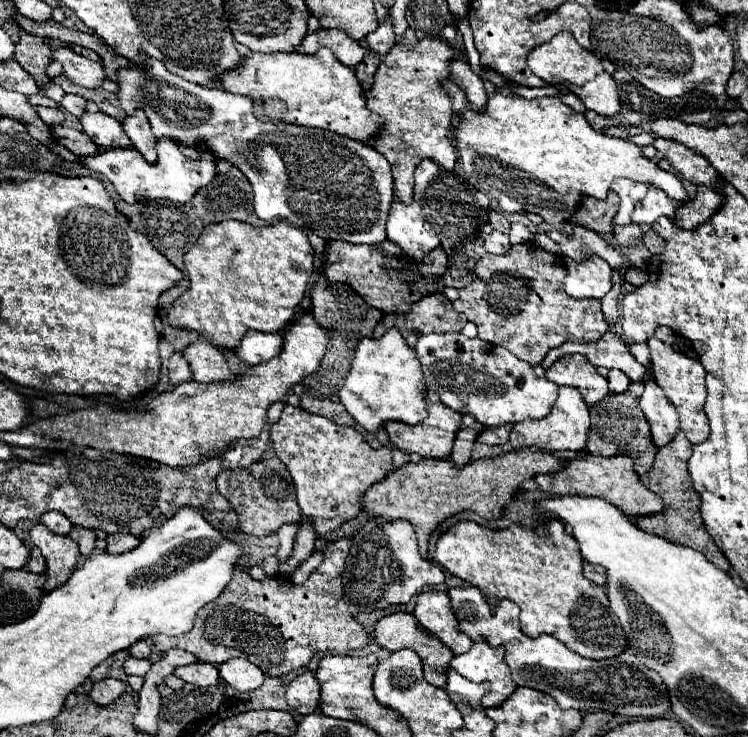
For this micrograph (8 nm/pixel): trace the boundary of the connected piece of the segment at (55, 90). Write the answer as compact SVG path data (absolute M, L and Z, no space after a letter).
M49 82L47 86L41 86L41 90L43 90L43 94L45 94L47 98L51 98L51 100L55 100L55 102L61 102L63 96L65 96L63 88L57 86L57 84L53 84L53 82Z

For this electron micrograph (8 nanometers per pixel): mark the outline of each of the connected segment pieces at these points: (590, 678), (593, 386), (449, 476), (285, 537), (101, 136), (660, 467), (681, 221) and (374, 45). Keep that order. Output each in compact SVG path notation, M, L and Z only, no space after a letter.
M473 586L451 588L447 594L451 598L451 608L455 612L461 630L473 642L477 642L479 636L483 636L491 646L499 646L499 644L505 646L505 662L511 668L513 682L517 686L527 686L543 694L549 694L563 710L569 708L581 712L603 710L631 718L663 718L667 710L671 714L667 686L653 670L649 670L631 652L625 650L605 660L581 658L553 636L541 636L541 638L525 636L519 628L519 606L511 600L501 600L491 614L487 610L487 602Z
M565 354L561 356L551 370L545 374L557 386L573 386L577 388L587 404L597 404L609 394L607 378L599 376L597 370L581 356L581 354Z
M521 448L511 454L501 454L497 458L481 458L465 464L465 468L455 468L449 460L427 460L421 458L417 464L409 462L403 468L391 472L385 480L377 482L365 492L363 510L373 518L405 518L419 532L419 550L423 558L427 556L429 534L445 518L459 514L463 510L473 510L479 516L491 520L499 518L503 506L511 496L521 490L521 482L535 478L539 472L555 472L561 468L561 460L549 452Z
M291 524L291 526L281 526L277 530L277 538L279 538L279 548L277 548L277 560L279 562L285 562L289 560L291 552L293 552L293 540L295 540L295 532L297 532L297 526Z
M93 102L87 104L87 112L81 118L85 134L97 144L105 148L129 148L129 136L123 132L123 126L119 120L103 114L97 110Z
M677 430L675 438L665 444L663 448L659 448L659 454L655 456L653 468L643 474L639 480L643 482L643 486L647 486L649 490L653 490L661 500L663 500L663 510L659 514L649 514L649 516L639 516L633 518L635 524L651 534L657 534L665 540L671 540L675 544L683 544L683 546L691 546L695 550L699 550L701 554L705 554L705 558L709 558L717 568L729 572L731 566L727 562L727 558L723 556L723 552L715 546L713 538L709 538L709 532L703 526L701 520L701 512L699 512L699 494L693 488L689 470L687 470L687 462L691 458L691 442L685 438L685 434L681 430Z
M697 186L697 196L685 206L681 206L675 214L675 222L681 228L695 228L703 224L717 208L721 206L721 196L707 186Z
M389 18L383 20L375 32L371 32L371 34L365 36L365 42L367 42L369 52L373 52L377 56L385 56L389 52L389 48L393 46L393 42L395 42L391 20Z

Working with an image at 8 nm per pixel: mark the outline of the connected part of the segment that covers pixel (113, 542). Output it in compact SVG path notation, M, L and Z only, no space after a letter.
M111 534L107 536L107 552L109 554L123 554L131 548L135 548L139 540L131 538L131 534Z

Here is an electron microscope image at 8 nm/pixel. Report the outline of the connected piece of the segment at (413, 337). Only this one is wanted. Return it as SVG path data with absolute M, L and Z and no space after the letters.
M433 292L417 300L409 312L393 314L393 326L403 334L409 346L415 346L423 334L443 334L443 332L461 332L467 318L453 310L451 302L443 292Z

